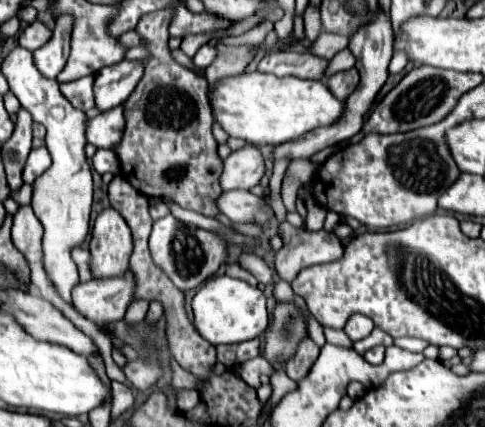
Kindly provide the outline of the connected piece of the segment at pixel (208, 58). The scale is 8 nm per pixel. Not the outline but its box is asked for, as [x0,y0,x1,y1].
[192,45,216,69]

